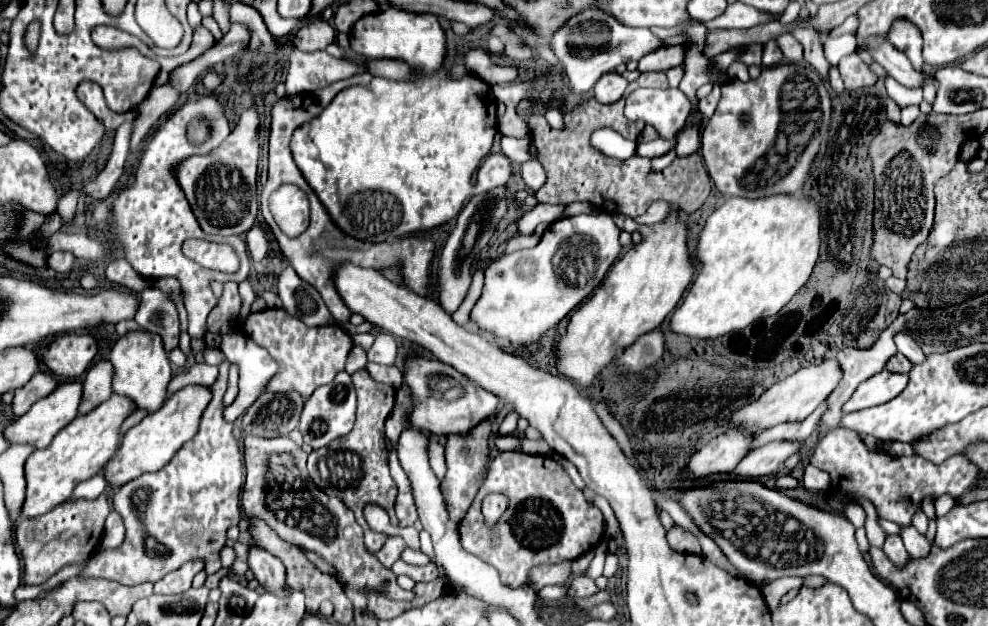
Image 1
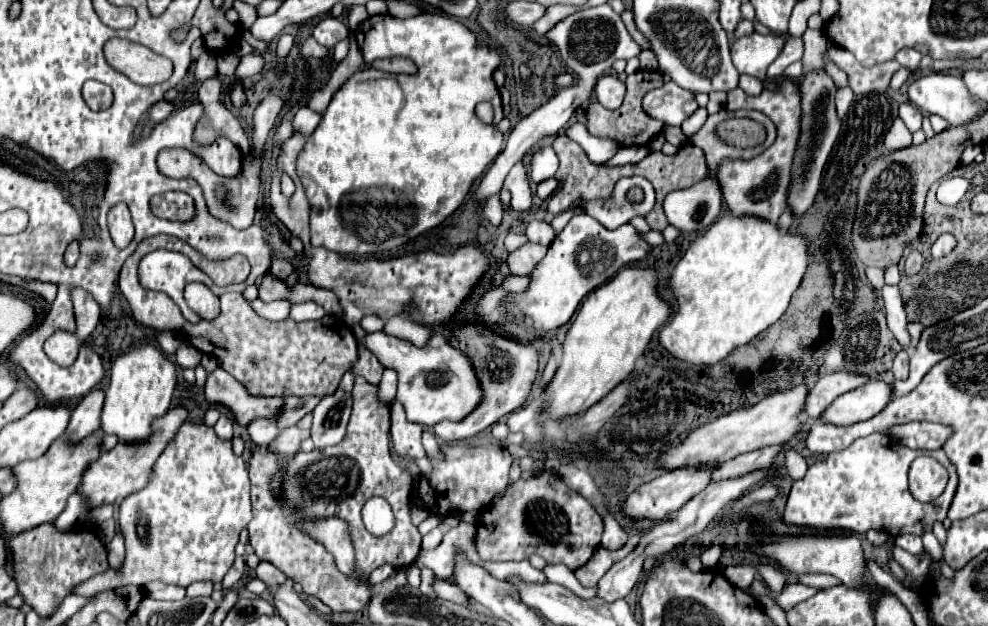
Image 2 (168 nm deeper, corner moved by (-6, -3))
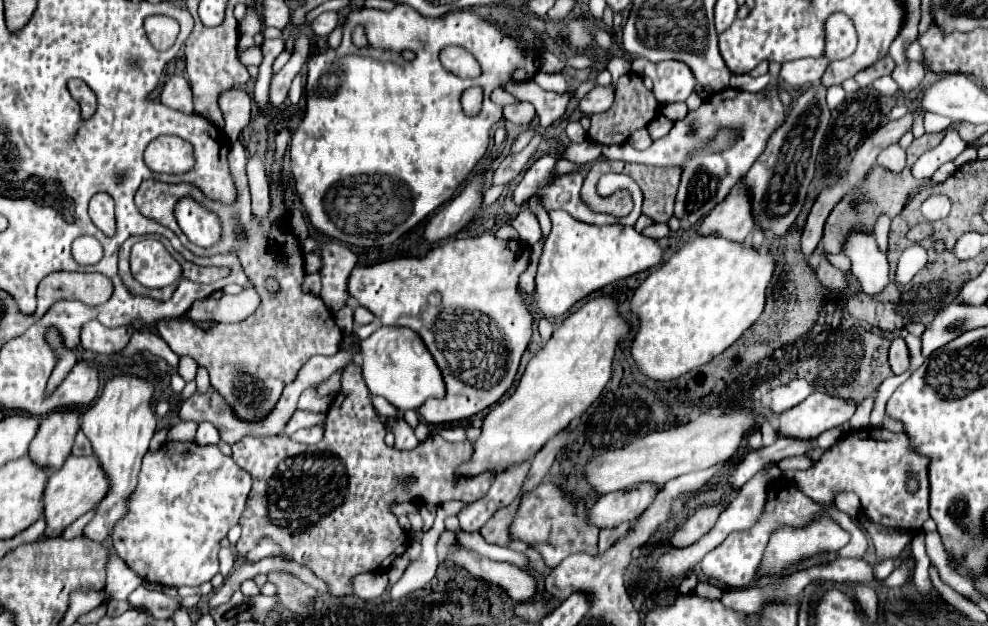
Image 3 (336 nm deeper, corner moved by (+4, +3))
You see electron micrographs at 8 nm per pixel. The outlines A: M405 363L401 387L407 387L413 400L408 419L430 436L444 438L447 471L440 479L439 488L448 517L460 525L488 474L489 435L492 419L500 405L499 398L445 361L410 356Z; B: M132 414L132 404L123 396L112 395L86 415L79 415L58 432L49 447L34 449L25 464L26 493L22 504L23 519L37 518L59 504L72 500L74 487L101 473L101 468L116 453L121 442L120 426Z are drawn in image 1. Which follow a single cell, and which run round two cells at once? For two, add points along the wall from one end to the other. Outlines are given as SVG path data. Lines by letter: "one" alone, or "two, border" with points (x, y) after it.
A: two, border (491, 419), (484, 418), (466, 432), (450, 433), (444, 438)
B: one

